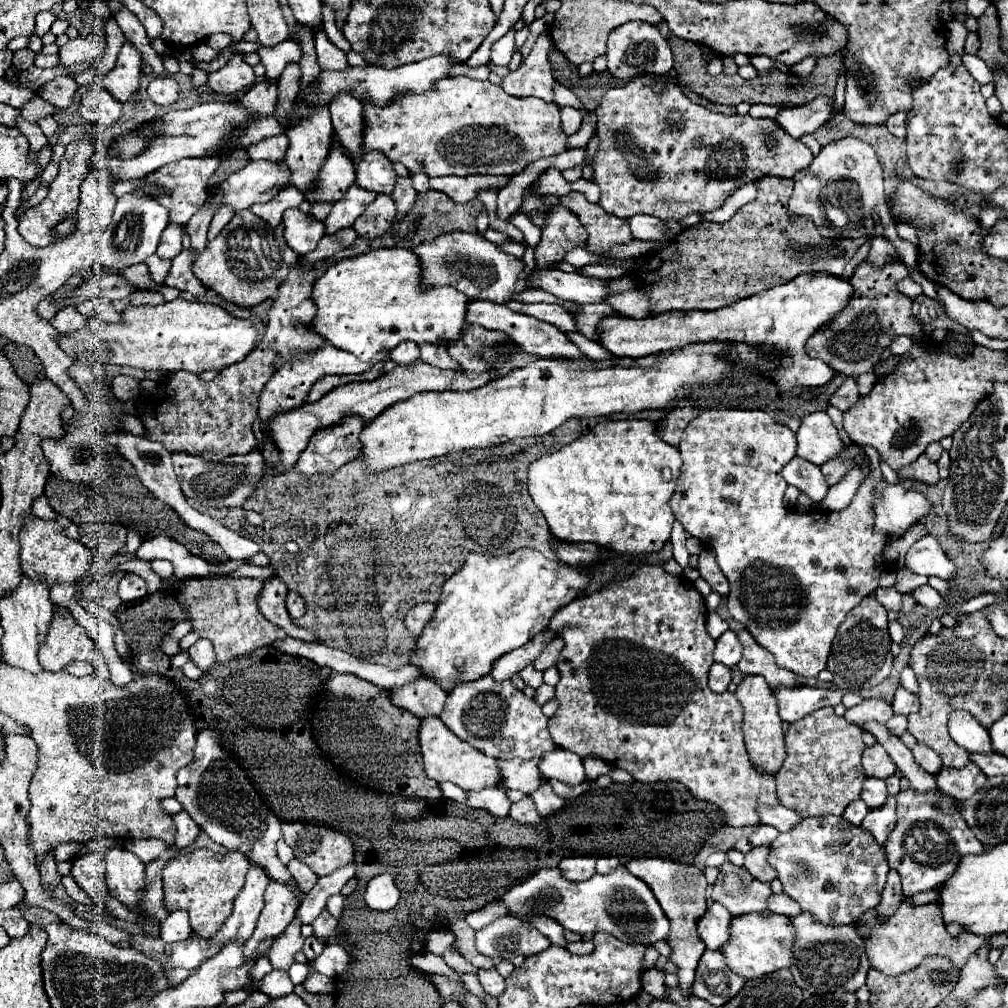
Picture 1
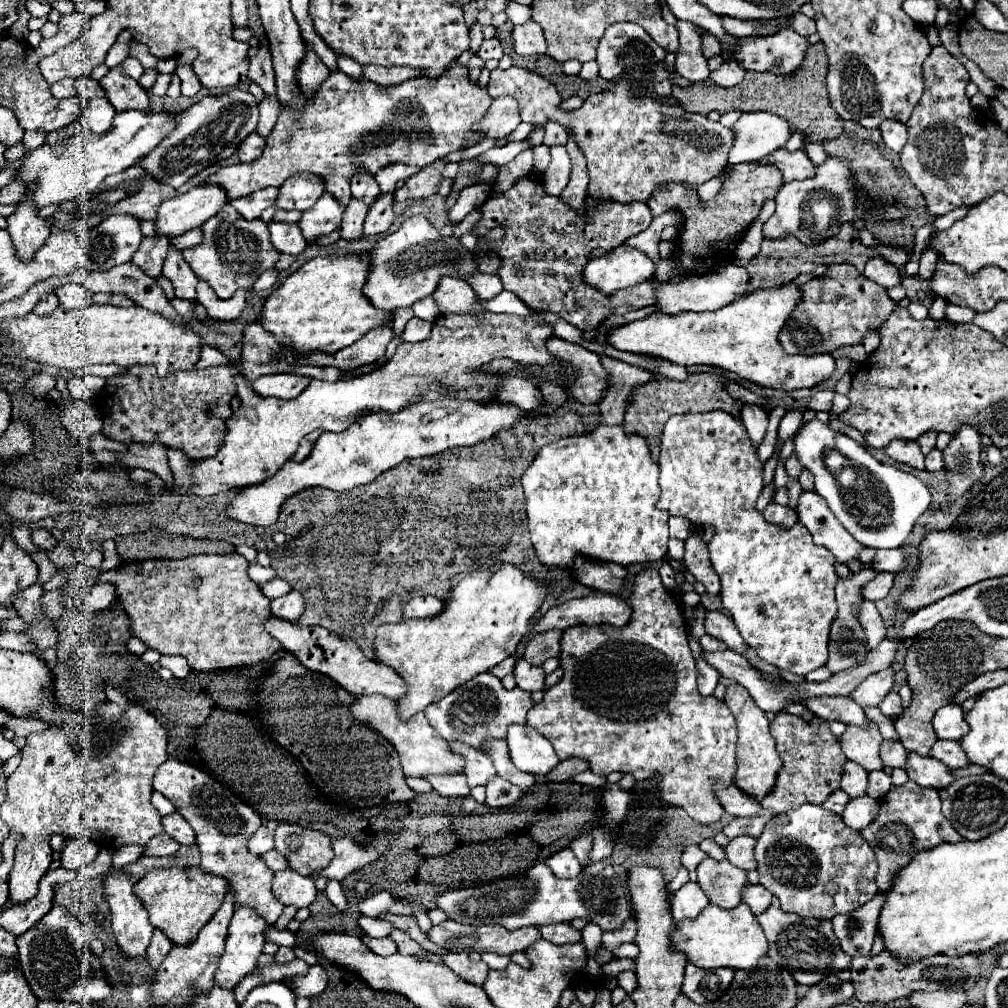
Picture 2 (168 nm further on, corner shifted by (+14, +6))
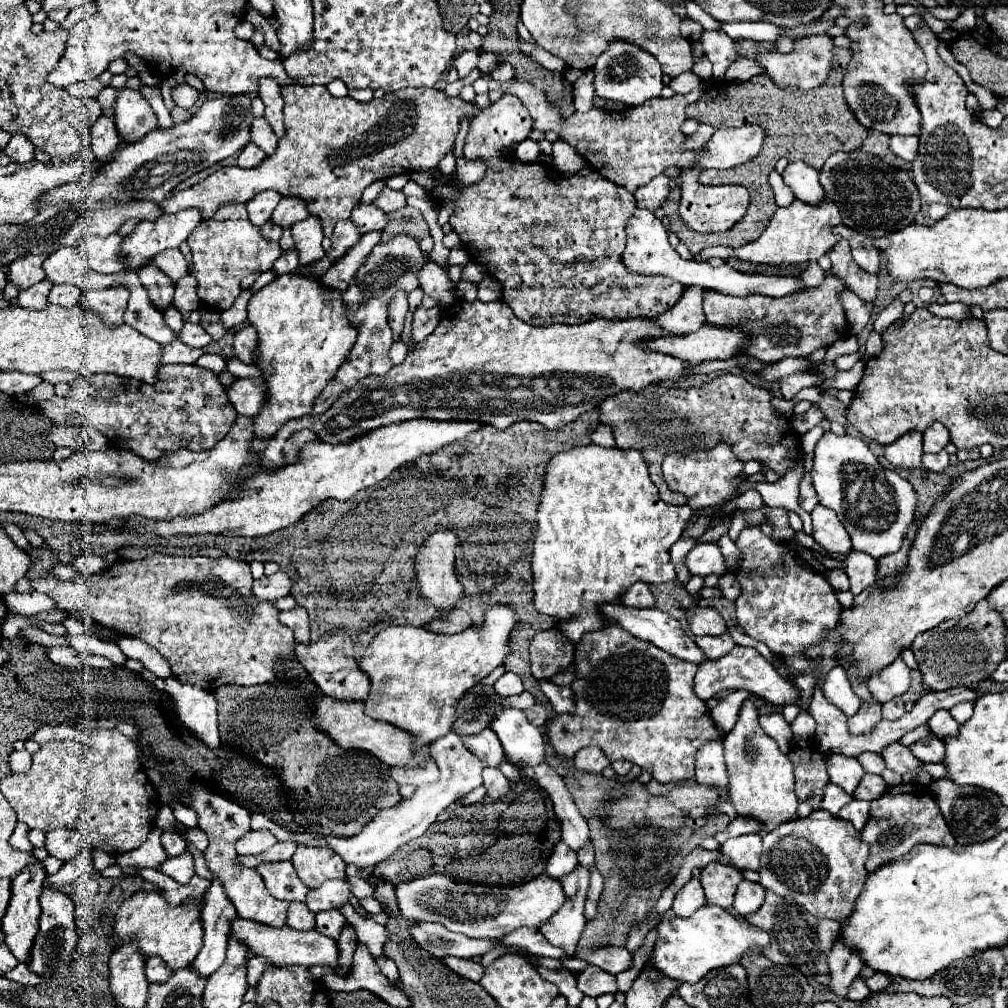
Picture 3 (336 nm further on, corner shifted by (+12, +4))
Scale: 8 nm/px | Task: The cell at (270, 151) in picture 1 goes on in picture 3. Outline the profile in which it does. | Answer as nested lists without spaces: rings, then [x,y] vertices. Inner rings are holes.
[[[248,144],[244,150],[242,150],[242,154],[238,156],[238,166],[240,168],[254,168],[254,166],[258,166],[260,162],[264,160],[264,152],[256,146],[256,144]]]

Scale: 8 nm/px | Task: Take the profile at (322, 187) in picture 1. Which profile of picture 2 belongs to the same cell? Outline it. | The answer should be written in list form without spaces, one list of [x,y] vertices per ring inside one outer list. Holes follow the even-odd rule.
[[[294,174],[280,186],[280,194],[276,200],[278,208],[284,210],[308,210],[318,198],[324,194],[324,180],[316,174]]]

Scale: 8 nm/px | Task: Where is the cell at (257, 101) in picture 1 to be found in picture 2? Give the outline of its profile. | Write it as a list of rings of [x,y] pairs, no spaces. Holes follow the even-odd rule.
[[[230,88],[226,94],[206,96],[180,114],[180,124],[156,150],[152,150],[152,154],[140,160],[140,166],[160,182],[166,182],[178,190],[196,172],[230,158],[238,150],[240,142],[256,130],[256,126],[258,104],[248,90]]]

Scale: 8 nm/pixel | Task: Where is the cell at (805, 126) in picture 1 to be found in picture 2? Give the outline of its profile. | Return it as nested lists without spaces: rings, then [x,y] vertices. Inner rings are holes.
[[[746,112],[734,124],[734,146],[728,164],[754,162],[784,146],[792,134],[788,120],[770,112]]]

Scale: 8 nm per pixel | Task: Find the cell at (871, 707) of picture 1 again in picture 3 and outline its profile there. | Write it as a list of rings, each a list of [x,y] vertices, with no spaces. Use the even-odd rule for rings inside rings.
[[[896,658],[894,664],[890,664],[880,674],[868,680],[870,694],[880,702],[888,702],[894,696],[902,696],[908,688],[910,688],[910,668],[904,664],[902,658]]]

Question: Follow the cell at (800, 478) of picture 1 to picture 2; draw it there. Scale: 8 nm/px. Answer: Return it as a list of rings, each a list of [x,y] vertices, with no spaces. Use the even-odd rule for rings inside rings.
[[[804,490],[798,498],[798,520],[814,536],[814,544],[826,546],[840,564],[856,560],[862,552],[860,542],[856,542],[838,518],[830,512],[826,502],[814,494],[814,490]]]

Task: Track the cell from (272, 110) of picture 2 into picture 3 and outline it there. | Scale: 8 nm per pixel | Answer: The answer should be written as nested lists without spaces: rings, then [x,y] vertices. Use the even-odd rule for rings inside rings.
[[[256,118],[252,122],[250,136],[252,136],[250,142],[256,144],[256,146],[260,146],[266,152],[266,156],[272,156],[274,154],[274,150],[278,146],[278,140],[274,138],[274,132],[272,132],[270,124],[266,122],[266,118]]]

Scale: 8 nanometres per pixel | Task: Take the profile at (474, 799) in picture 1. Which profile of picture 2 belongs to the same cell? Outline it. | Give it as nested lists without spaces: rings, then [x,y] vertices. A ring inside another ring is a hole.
[[[440,774],[440,776],[424,776],[432,788],[440,794],[440,796],[468,796],[470,794],[470,786],[468,782],[464,782],[464,774]]]

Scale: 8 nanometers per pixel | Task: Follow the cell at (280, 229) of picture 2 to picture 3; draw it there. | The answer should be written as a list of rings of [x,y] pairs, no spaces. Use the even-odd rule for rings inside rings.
[[[292,250],[292,252],[284,252],[284,254],[274,262],[272,272],[282,276],[282,274],[292,274],[296,268],[298,268],[298,254],[296,254],[296,250]]]

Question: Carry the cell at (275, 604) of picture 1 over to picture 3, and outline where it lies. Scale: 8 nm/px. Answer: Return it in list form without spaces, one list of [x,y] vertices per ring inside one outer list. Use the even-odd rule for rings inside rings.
[[[336,630],[336,632],[324,636],[322,640],[314,642],[314,644],[296,644],[296,656],[298,656],[298,662],[310,674],[310,678],[318,684],[318,688],[326,696],[330,696],[334,700],[342,700],[342,702],[366,700],[366,696],[370,692],[370,680],[358,668],[358,662],[354,660],[352,638],[346,632]]]

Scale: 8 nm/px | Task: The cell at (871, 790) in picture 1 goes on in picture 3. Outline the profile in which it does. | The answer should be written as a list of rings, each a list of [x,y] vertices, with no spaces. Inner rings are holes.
[[[832,754],[832,756],[828,756],[826,764],[828,764],[830,782],[834,782],[836,786],[840,786],[848,794],[852,794],[864,774],[864,768],[858,764],[858,760],[842,756],[842,754]]]

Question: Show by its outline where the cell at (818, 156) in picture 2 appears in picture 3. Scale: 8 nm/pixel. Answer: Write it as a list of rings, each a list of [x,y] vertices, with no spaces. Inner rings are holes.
[[[854,150],[854,152],[834,152],[820,170],[820,184],[830,200],[838,204],[844,226],[854,228],[856,232],[864,232],[870,238],[888,236],[890,232],[898,232],[914,222],[914,216],[920,210],[920,194],[918,188],[908,174],[908,170],[896,168],[874,154]],[[854,180],[854,190],[848,188]]]

